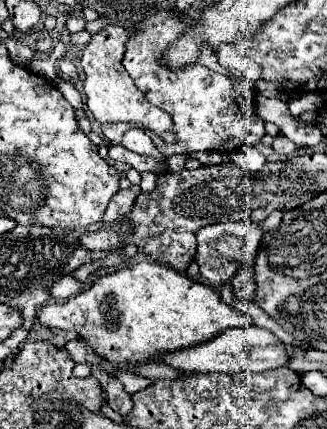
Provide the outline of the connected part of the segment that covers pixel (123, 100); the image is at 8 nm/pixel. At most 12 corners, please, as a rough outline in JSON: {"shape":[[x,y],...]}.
{"shape":[[106,25],[82,55],[98,123],[136,123],[176,143],[172,117],[122,67],[130,33]]}

